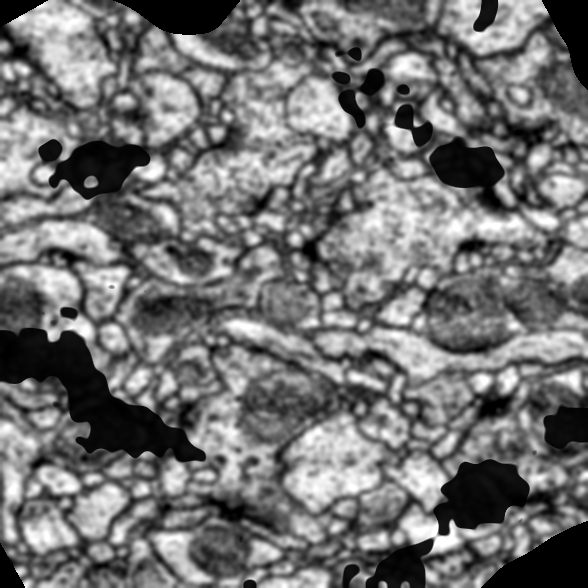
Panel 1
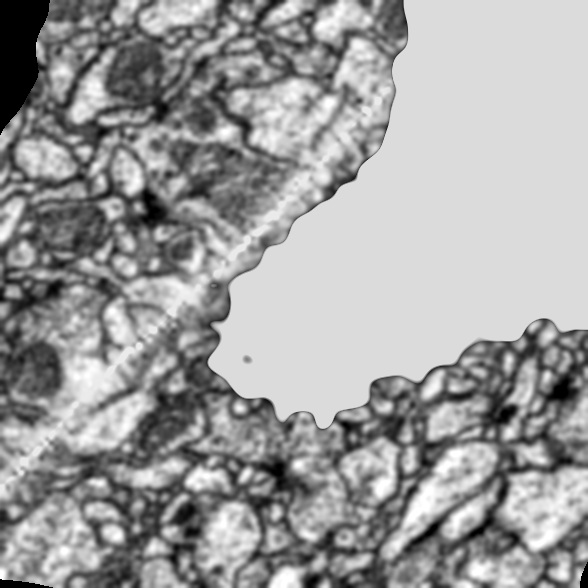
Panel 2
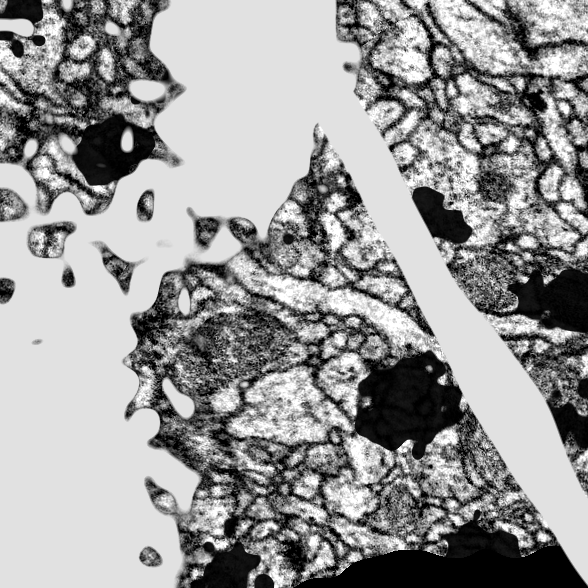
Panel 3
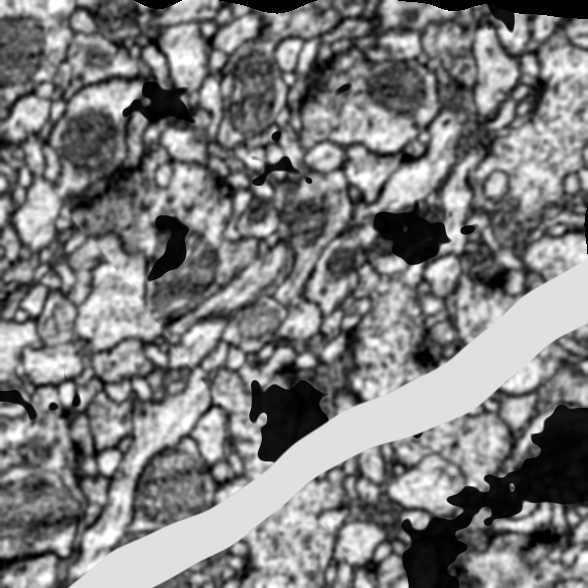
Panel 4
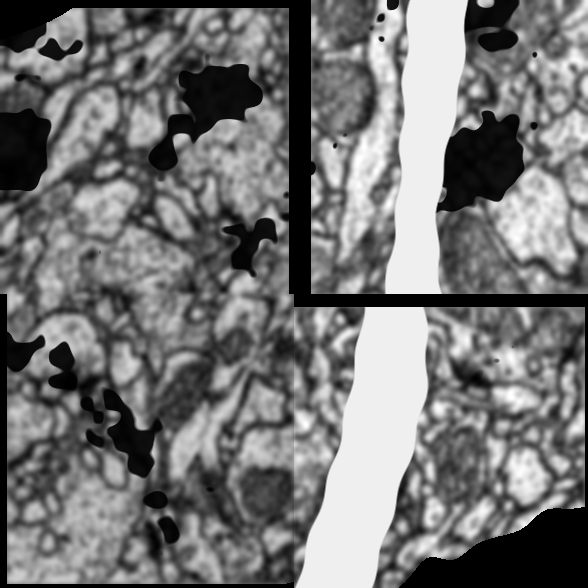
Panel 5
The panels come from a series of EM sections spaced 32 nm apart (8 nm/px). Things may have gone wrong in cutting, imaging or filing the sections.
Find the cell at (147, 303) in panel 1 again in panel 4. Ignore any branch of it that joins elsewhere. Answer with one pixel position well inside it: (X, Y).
(325, 211)

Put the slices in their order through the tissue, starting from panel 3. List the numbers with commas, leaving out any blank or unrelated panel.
3, 2, 5, 4, 1

